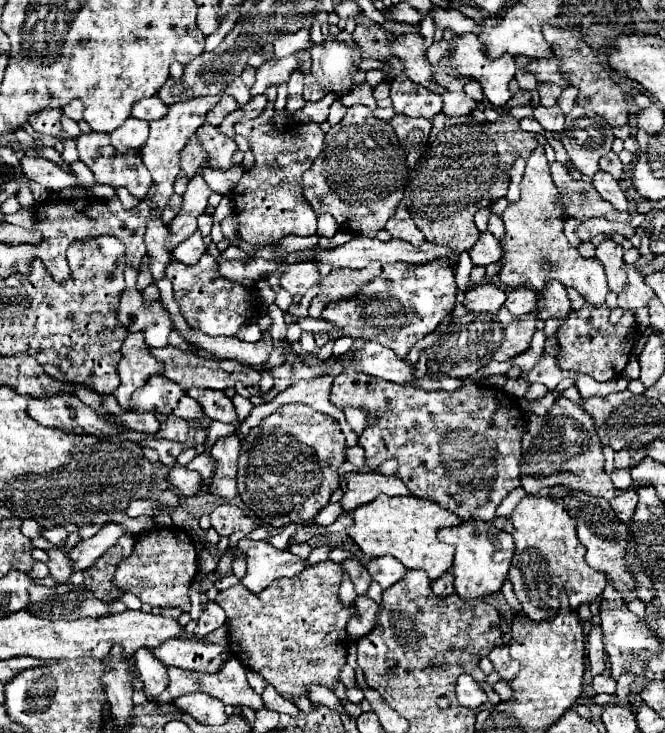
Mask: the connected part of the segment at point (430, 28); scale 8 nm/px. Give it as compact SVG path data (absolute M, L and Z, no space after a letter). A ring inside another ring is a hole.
M427 14L425 20L421 22L421 34L423 34L423 38L425 38L425 46L431 46L431 44L433 44L433 32L435 32L435 30L437 30L435 20L433 20L431 14Z

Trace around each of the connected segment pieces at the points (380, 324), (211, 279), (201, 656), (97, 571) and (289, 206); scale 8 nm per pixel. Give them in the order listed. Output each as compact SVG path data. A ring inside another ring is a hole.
M431 260L431 264L405 266L403 262L383 264L379 278L371 280L357 296L351 300L331 302L323 310L323 318L335 322L341 332L321 332L315 334L317 346L323 346L331 338L351 336L375 340L391 348L399 358L405 358L407 352L455 308L455 268L447 260Z
M205 252L197 264L187 266L173 260L167 266L167 278L173 284L175 300L183 312L183 318L187 324L203 334L209 336L235 336L237 330L257 320L259 312L263 310L261 300L257 296L255 286L243 286L241 282L233 282L229 278L223 278L219 272L219 262L209 252Z
M199 638L165 640L159 648L147 650L167 666L179 666L199 672L217 672L219 666L227 660L227 656L231 656L227 646L203 644Z
M125 530L131 536L123 536L119 538L117 546L113 546L105 556L101 556L91 568L89 574L85 578L85 586L89 586L89 590L93 590L93 594L105 602L115 600L117 596L121 596L121 590L113 584L113 572L115 566L119 564L121 558L129 556L133 552L133 544L135 544L135 536L131 530Z
M261 118L243 120L235 124L235 132L241 132L253 154L255 164L247 170L237 186L231 192L235 214L239 220L239 236L251 244L267 244L279 242L287 234L295 236L311 236L317 232L317 214L305 202L301 176L313 164L313 160L323 150L323 138L317 122L295 124L287 130L279 130L273 120L263 122ZM257 178L257 180L251 180Z

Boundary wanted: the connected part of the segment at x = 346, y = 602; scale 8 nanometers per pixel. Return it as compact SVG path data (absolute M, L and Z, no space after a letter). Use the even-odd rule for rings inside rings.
M343 572L341 585L338 593L339 600L341 600L341 606L351 606L351 596L357 596L355 590L353 590L353 584L349 582L347 574Z

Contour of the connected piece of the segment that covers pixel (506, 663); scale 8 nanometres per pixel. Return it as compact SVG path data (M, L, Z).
M509 644L495 646L489 654L489 660L493 662L495 670L501 674L503 680L513 680L515 674L519 672L519 662L509 656Z

